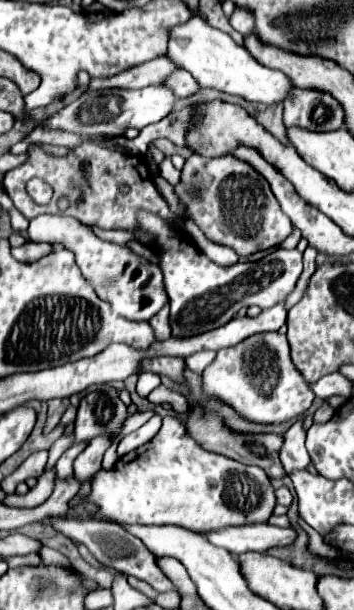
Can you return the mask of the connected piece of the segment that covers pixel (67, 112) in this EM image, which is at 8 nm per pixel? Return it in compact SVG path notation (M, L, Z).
M143 87L143 89L95 89L89 91L85 95L81 95L79 99L75 99L73 103L69 103L67 107L63 107L59 113L55 113L53 117L49 117L45 121L47 127L51 129L65 129L69 133L85 133L85 135L123 135L125 129L129 127L137 127L143 129L149 123L161 121L163 117L167 117L171 113L171 109L177 103L177 95L173 93L173 89L169 87Z

